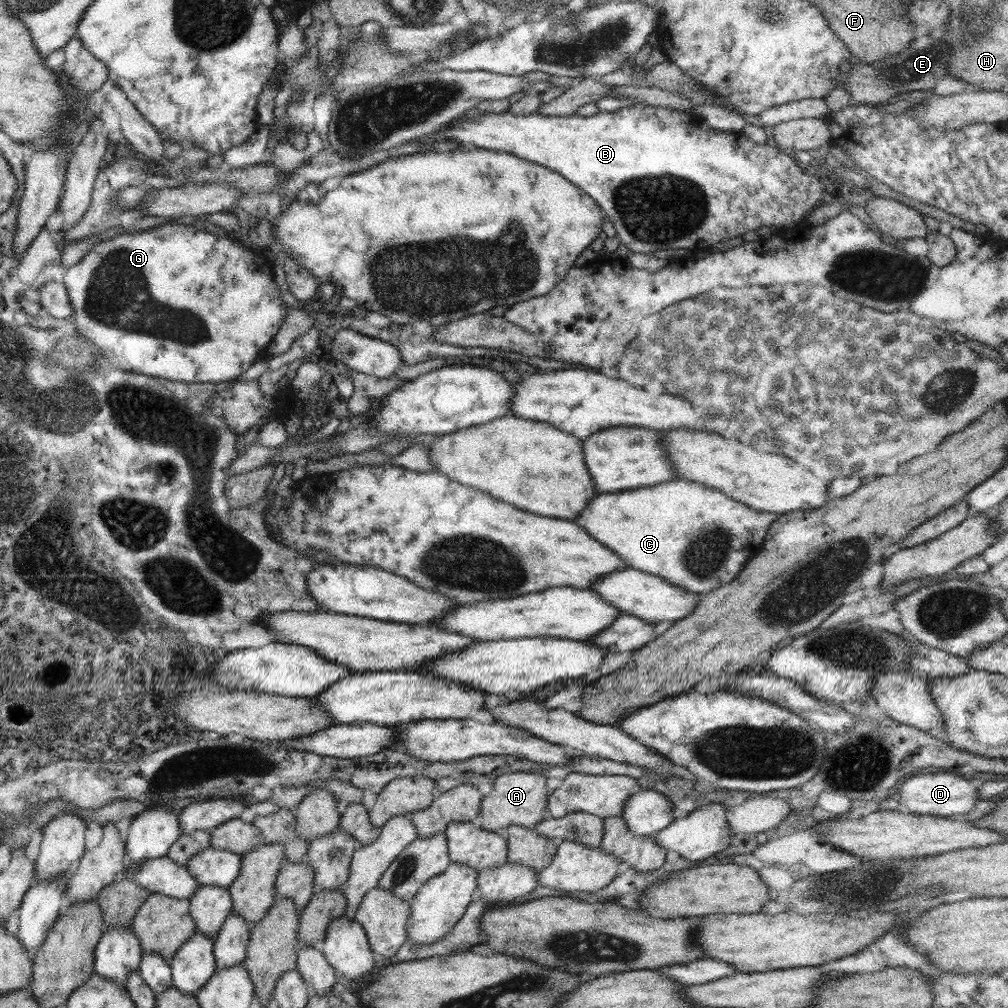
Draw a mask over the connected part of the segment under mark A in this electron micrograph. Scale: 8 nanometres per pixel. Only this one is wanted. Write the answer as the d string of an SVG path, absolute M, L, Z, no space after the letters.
M516 771L510 775L498 776L494 788L482 799L479 814L482 820L481 827L494 832L501 832L510 825L534 829L547 815L546 784L547 780L544 777L528 772Z

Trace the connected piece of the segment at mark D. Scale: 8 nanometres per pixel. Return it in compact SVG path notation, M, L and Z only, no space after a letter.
M924 774L924 776L912 776L902 786L894 788L892 797L902 803L905 810L910 813L930 814L938 817L948 817L952 814L965 814L975 810L975 804L979 799L978 780L972 778L964 780L960 776L952 774Z

